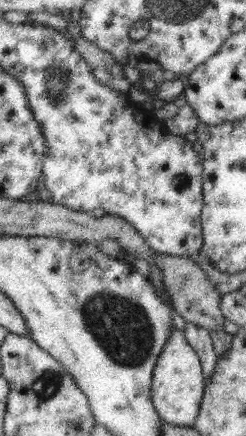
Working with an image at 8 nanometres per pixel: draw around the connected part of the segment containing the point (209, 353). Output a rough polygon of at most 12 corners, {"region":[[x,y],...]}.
{"region":[[186,320],[183,334],[207,383],[218,356],[208,330]]}

